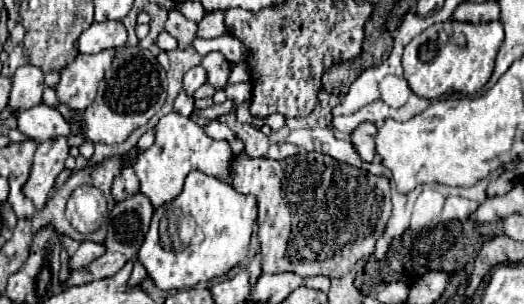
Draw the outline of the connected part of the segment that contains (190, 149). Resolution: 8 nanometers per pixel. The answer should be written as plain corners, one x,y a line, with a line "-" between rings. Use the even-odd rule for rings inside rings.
169,112
167,116
159,120
155,128
155,144
137,158
133,170
141,182
141,194
145,194
155,208
159,208
181,194
183,182
191,170
207,168
211,176
219,178
221,182
227,182
231,158
233,158
233,152
227,142
209,138
205,130
191,118
185,118
177,112

